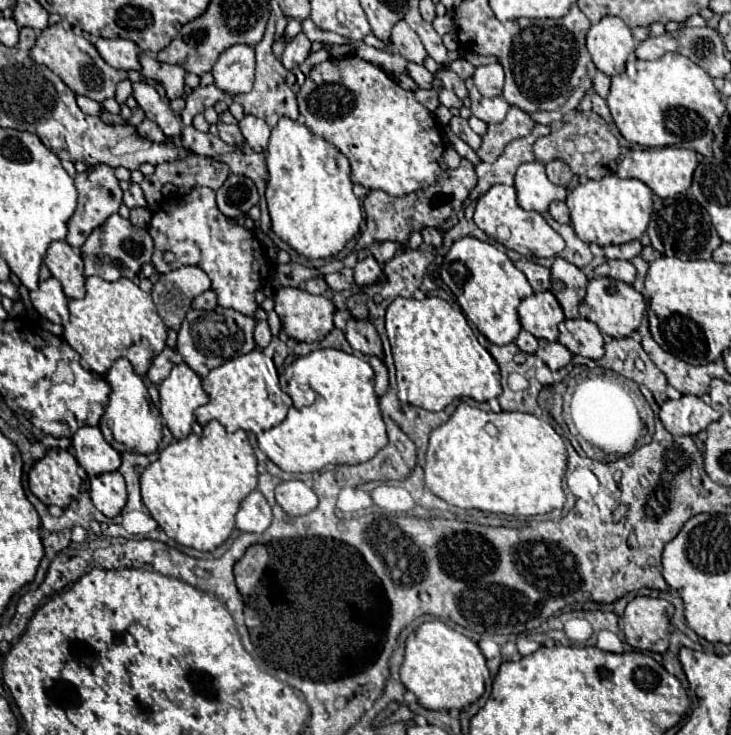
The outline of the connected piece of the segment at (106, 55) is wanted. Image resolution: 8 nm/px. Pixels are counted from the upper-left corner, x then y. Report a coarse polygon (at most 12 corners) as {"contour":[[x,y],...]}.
{"contour":[[97,39],[95,49],[115,69],[139,69],[137,45]]}

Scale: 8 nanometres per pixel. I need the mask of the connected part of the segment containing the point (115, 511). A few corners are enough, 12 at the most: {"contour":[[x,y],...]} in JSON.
{"contour":[[119,471],[91,479],[91,501],[117,517],[127,501]]}

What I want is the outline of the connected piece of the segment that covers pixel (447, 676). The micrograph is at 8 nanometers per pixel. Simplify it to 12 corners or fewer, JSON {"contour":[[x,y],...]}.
{"contour":[[427,621],[399,675],[431,711],[463,709],[493,681],[477,643]]}

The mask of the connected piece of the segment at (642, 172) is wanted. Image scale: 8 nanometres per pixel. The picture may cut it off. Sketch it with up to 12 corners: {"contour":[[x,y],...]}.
{"contour":[[681,147],[623,149],[619,177],[657,197],[685,193],[697,153]]}

